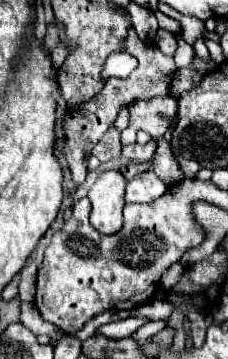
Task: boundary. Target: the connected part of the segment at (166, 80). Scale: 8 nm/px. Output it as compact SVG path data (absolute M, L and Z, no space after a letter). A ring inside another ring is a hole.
M133 26L127 32L127 40L123 40L121 52L127 52L137 58L137 62L139 62L137 70L133 70L125 80L109 78L99 94L95 94L91 100L87 100L83 104L77 104L75 108L67 108L63 114L63 132L65 132L63 154L65 154L65 160L67 160L67 166L69 166L69 172L71 172L75 186L83 184L85 174L87 174L87 162L89 162L93 146L113 126L113 122L123 106L129 106L133 100L151 100L155 96L173 96L171 86L173 86L173 80L179 72L173 56L163 54L157 44L143 42L137 36Z

